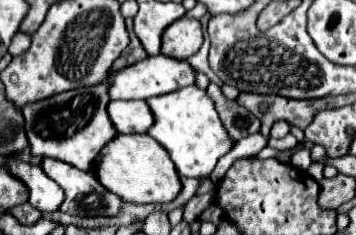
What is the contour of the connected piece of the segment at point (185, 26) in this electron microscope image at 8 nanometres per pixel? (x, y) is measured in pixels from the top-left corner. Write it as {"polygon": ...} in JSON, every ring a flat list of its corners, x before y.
{"polygon":[[183,16,165,28,161,38,161,54,175,60,187,60,195,54,195,50,201,48,201,44,203,30,199,20]]}

